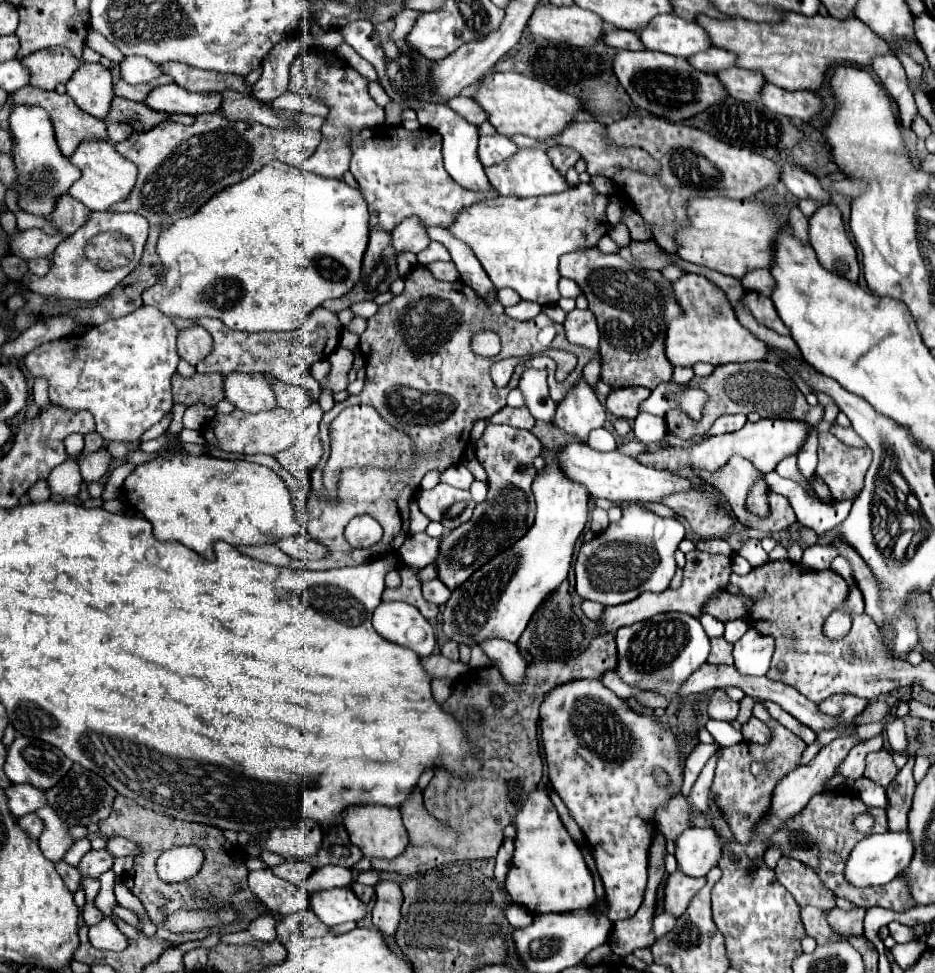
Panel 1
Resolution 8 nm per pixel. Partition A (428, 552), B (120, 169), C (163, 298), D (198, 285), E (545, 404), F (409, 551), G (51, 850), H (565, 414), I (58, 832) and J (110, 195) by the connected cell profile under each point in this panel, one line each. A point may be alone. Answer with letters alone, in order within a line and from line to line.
A F
B J
C D
E
G I
H

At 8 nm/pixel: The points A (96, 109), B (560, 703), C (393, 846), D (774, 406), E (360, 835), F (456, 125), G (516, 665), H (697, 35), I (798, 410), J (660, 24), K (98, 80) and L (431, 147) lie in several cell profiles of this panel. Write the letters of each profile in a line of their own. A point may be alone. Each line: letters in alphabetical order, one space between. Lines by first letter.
A K
B
C E
D I
F
G
H J
L

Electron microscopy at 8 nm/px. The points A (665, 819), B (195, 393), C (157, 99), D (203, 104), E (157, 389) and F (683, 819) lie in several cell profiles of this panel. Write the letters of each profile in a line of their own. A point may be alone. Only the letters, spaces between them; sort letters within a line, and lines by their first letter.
A F
B
C D
E

